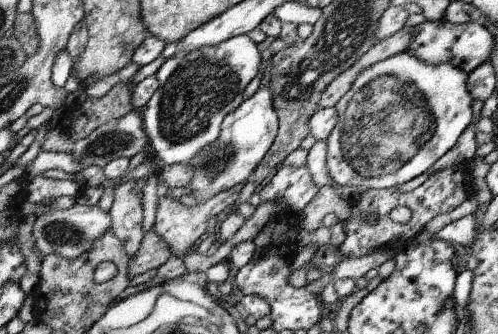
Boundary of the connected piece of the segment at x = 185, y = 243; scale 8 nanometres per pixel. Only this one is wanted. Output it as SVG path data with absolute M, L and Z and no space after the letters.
M242 184L234 186L225 192L211 197L208 201L195 206L187 206L178 200L163 196L159 198L152 231L156 232L156 235L159 235L169 245L171 255L183 258L188 253L193 252L198 243L207 235L206 227L208 227L210 217L222 213L232 201L234 201L235 205L238 204L242 187Z

